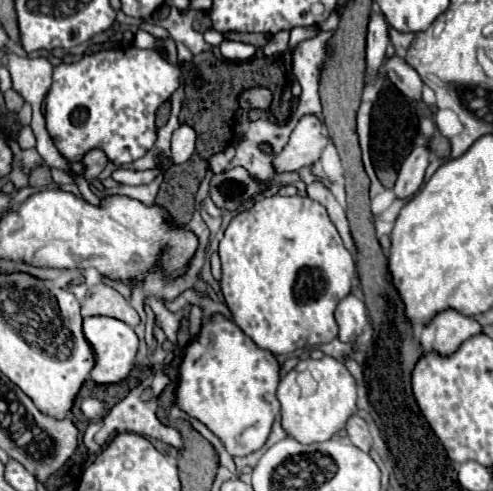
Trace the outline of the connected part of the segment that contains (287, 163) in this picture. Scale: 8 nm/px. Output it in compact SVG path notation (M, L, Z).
M307 115L293 129L285 149L273 157L273 169L277 173L299 171L301 167L313 165L329 139L321 135L321 121L313 115Z

